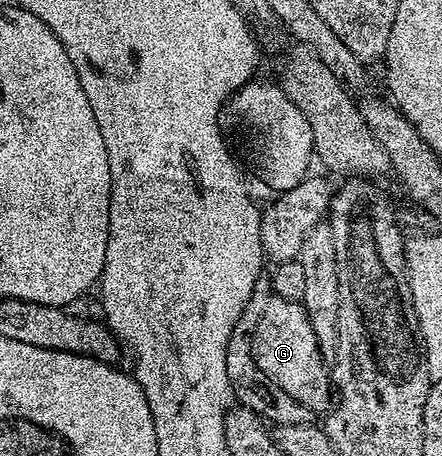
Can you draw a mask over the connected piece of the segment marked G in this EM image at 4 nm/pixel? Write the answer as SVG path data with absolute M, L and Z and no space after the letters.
M276 297L267 301L267 310L253 327L253 356L259 369L263 369L287 397L295 397L295 401L314 413L330 410L331 371L319 349L319 341L315 341L315 329L311 329L304 302Z

